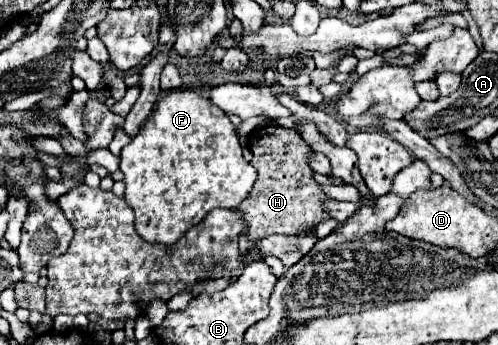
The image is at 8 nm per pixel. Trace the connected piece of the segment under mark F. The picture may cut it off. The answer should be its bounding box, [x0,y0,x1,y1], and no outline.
[120,89,256,243]

